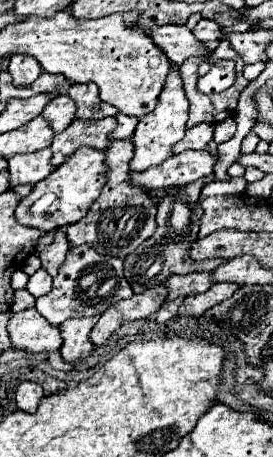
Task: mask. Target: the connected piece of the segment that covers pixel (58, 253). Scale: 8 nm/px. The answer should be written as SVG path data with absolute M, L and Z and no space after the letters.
M58 229L54 243L52 243L48 249L44 249L44 251L38 253L38 257L40 257L40 261L42 261L42 267L44 267L52 277L56 277L56 273L58 273L58 269L60 269L64 257L66 257L66 253L68 253L68 249L70 249L70 243L68 243L68 239L66 239L66 231L64 231L64 229Z

